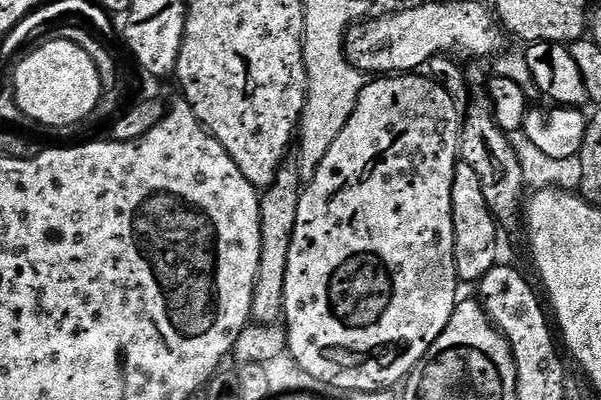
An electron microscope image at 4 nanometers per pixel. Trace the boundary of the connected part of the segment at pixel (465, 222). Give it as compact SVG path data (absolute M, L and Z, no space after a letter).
M462 162L455 165L455 178L453 182L453 224L455 226L455 265L460 281L464 285L478 285L479 281L493 270L495 265L500 263L499 256L499 232L500 225L495 216L489 210L489 202L485 202L485 190L481 190L481 178L477 178L477 170L473 166Z

